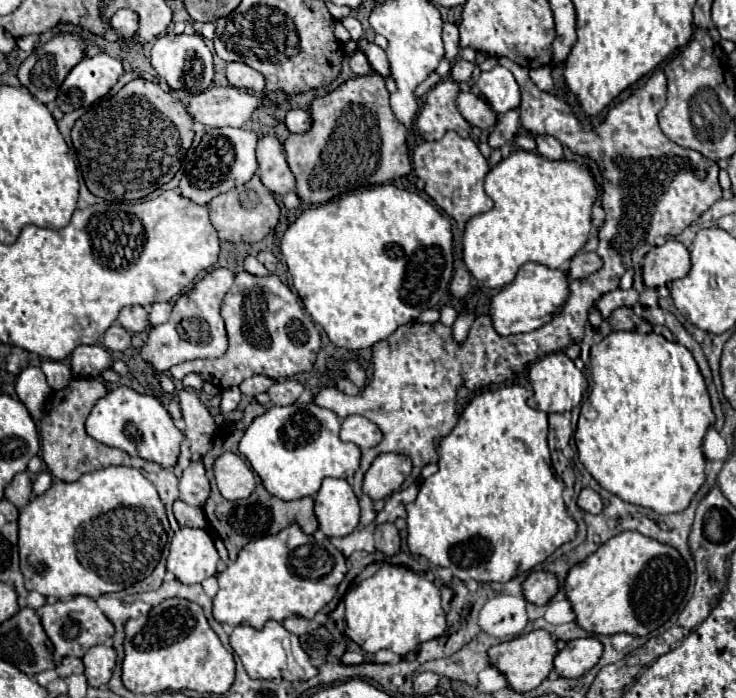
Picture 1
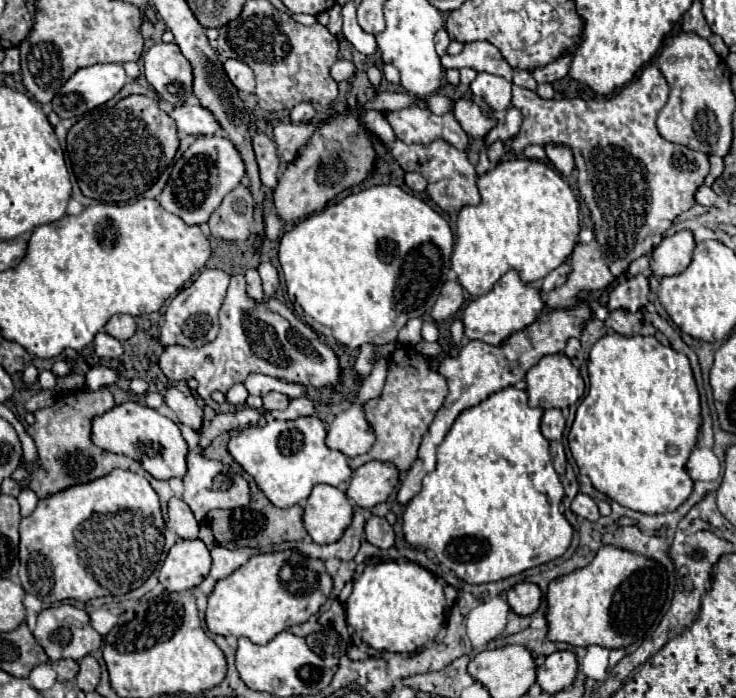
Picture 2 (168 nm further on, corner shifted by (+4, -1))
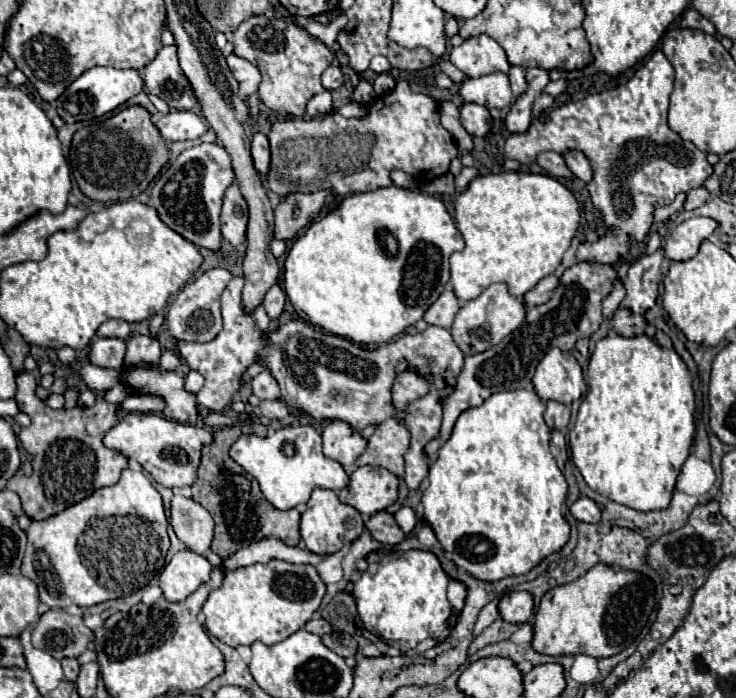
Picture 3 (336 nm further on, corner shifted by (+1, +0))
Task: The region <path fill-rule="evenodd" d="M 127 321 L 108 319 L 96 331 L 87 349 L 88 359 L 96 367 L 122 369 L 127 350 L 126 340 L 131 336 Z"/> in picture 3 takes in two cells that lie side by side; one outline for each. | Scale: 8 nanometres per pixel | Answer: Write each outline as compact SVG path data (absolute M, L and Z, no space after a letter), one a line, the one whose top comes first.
M108 319L97 328L96 337L128 340L132 333L131 330L131 326L127 321Z
M94 337L86 352L92 365L114 370L123 368L126 350L124 339Z

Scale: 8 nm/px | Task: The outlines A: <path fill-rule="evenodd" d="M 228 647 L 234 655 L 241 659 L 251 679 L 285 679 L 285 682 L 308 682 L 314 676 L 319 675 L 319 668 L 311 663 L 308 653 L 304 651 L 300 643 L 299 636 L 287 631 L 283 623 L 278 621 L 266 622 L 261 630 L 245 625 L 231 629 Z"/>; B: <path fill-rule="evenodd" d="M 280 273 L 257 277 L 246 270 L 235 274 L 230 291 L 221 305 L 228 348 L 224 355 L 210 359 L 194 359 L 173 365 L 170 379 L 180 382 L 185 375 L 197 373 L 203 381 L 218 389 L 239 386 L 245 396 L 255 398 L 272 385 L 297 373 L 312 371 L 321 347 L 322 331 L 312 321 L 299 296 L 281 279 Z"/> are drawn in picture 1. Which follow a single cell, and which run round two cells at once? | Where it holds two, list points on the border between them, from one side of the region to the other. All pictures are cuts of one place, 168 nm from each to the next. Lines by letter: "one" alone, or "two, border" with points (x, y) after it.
A: one
B: two, border (277, 380), (265, 374), (256, 373), (238, 385)

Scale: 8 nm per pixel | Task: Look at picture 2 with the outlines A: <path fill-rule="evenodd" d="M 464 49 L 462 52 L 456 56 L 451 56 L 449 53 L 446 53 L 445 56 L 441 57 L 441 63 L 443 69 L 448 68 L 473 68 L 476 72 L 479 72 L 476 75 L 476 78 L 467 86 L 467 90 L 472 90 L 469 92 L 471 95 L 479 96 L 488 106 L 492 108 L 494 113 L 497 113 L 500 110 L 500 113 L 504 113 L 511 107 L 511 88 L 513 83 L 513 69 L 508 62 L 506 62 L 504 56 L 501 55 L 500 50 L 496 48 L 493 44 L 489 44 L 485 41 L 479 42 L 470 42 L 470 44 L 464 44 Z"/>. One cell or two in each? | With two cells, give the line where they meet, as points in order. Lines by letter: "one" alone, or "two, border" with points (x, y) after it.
A: two, border (479, 72), (487, 71), (501, 75), (510, 81)

